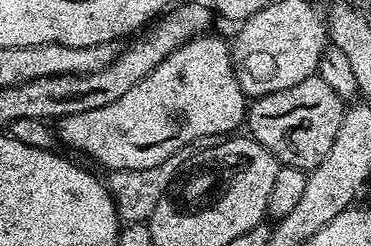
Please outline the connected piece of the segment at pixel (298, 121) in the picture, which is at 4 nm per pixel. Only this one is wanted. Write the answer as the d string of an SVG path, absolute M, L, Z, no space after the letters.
M318 77L304 79L299 81L299 85L291 85L291 89L256 96L247 107L248 134L267 148L278 163L286 167L312 169L327 157L335 133L339 133L345 108L346 104L326 81Z

